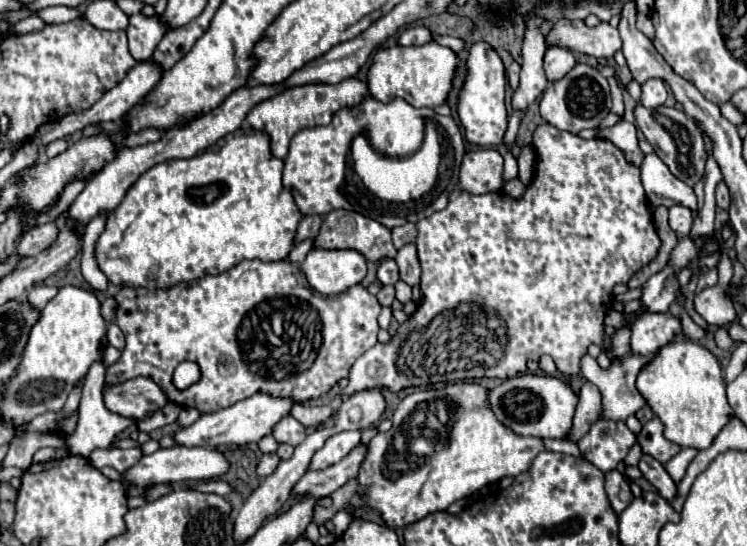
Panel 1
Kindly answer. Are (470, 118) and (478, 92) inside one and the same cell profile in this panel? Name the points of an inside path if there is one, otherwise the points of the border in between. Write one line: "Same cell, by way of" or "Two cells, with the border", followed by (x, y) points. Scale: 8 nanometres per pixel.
Same cell, by way of (464, 109)

